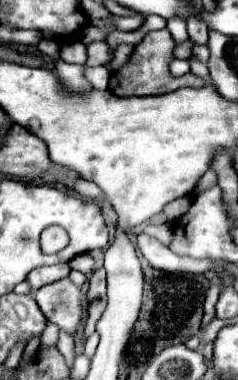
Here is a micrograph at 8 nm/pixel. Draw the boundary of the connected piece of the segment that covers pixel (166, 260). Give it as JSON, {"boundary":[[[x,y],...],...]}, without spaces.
{"boundary":[[[140,233],[136,239],[142,255],[150,261],[152,267],[156,269],[164,269],[164,271],[184,271],[184,273],[206,273],[206,271],[214,271],[216,261],[210,259],[188,259],[188,257],[180,257],[176,253],[170,251],[170,247],[162,245],[158,239],[148,237],[146,233]]]}

